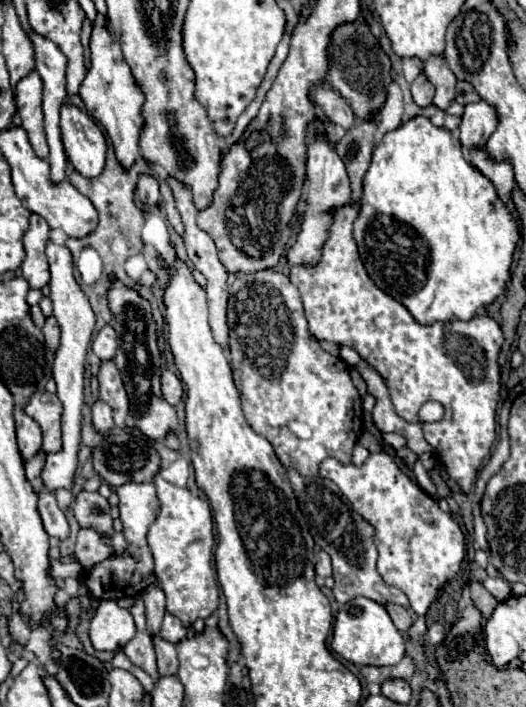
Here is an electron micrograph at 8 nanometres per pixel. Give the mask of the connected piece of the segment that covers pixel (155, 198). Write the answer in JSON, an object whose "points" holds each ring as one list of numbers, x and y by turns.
{"points":[[140,175,136,185,136,195,146,205,158,205,160,193,158,193,158,181,152,175]]}

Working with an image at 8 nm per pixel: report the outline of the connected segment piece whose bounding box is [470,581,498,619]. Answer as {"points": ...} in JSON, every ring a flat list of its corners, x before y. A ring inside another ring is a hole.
{"points":[[470,581,470,597,472,597,474,605,480,609,484,619,488,619,490,613,494,611,494,607,498,605,498,601,486,591,486,587,480,581]]}

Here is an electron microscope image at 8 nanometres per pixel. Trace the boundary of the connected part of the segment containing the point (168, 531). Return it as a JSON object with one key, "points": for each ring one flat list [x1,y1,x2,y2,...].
{"points":[[160,475,154,477,154,487,156,487,160,509,146,533,146,541,154,557,154,565,156,565,154,573,158,577,158,583,162,585,162,591,166,593,166,611,178,617,188,627,196,619,206,619,208,615,212,615,212,611,218,609,218,585,214,581,214,569,212,569,212,557,214,557,212,513,210,513,210,505,204,499,192,497,186,487,176,487,166,479,162,479]]}

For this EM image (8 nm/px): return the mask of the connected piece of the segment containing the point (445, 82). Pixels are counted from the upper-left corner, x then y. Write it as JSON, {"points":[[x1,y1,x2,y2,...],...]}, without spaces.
{"points":[[440,55,430,57,424,63,424,75,428,77,428,81,436,87,436,95,432,105,446,111,450,107,450,103,454,101,454,87,456,87,456,77,454,73,448,69,446,59]]}

